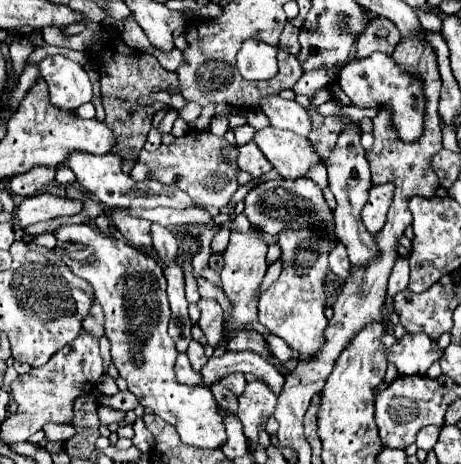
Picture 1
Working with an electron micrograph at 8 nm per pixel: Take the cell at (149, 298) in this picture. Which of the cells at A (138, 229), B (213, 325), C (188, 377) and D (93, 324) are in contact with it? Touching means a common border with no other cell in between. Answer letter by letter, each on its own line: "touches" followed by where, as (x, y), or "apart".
A: touches (134, 246)
B: apart
C: touches (178, 380)
D: touches (103, 314)

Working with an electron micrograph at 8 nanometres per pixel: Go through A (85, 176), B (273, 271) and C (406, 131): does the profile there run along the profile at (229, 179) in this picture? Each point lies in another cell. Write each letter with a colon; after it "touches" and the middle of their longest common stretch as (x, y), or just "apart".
A: touches (167, 184)
B: apart
C: apart

